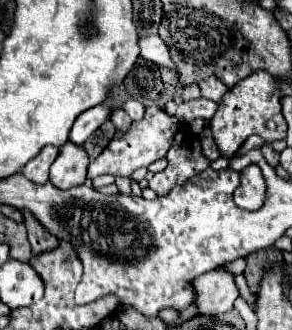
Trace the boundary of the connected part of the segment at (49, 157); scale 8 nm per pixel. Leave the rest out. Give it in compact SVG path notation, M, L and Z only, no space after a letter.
M44 146L42 152L38 156L34 156L32 160L28 160L22 168L22 174L36 182L36 184L46 184L48 182L48 170L52 166L52 162L58 156L58 148L56 146Z

